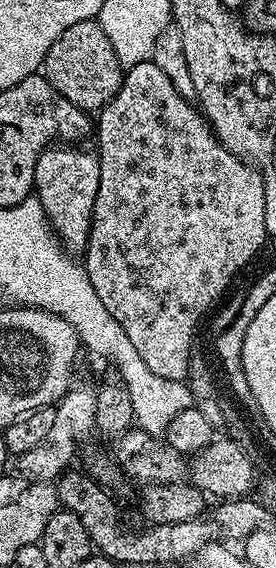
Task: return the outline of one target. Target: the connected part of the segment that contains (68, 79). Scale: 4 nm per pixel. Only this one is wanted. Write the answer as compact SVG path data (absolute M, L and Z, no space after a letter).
M96 19L82 21L67 28L46 53L41 72L57 92L61 92L74 106L88 112L102 110L120 90L125 73L109 38Z

